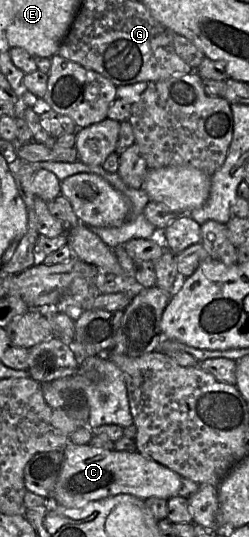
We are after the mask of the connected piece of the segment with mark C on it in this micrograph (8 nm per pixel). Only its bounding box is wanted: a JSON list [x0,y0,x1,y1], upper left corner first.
[48,443,183,506]

